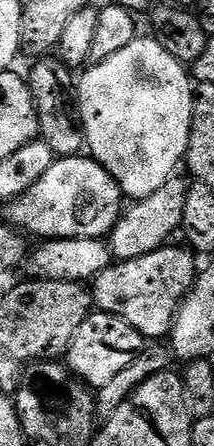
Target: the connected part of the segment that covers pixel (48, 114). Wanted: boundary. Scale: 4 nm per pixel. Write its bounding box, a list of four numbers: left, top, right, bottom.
[29,55,84,157]

